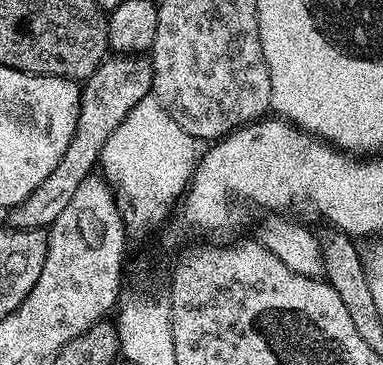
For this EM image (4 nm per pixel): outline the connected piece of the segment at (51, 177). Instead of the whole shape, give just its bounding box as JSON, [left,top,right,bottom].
[16,54,153,229]

